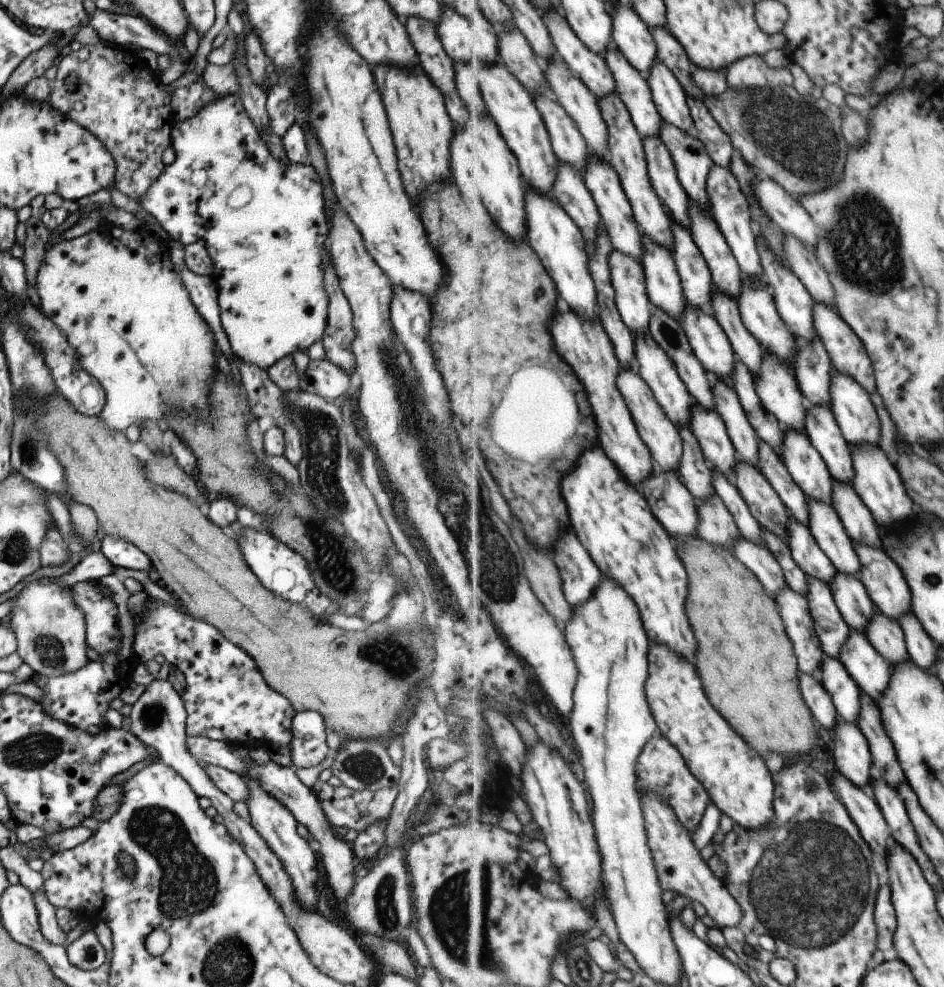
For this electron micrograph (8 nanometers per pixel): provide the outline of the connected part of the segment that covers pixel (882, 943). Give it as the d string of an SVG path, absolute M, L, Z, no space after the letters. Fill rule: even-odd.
M889 882L881 884L876 898L876 921L878 930L878 948L891 956L894 953L894 936L898 927L898 916L892 901L892 888Z

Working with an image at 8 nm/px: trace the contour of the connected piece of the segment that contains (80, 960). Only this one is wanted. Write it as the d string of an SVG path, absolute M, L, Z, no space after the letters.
M93 931L82 933L65 947L68 961L81 970L92 971L103 964L103 946L97 941Z

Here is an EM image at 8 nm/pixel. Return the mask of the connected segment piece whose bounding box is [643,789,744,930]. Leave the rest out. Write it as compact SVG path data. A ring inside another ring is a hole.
M656 792L643 794L643 806L645 806L645 820L649 826L649 846L653 846L653 858L660 876L660 883L664 890L671 890L681 895L687 895L692 902L701 903L708 910L709 916L722 930L727 927L739 926L744 918L744 910L740 902L723 879L715 877L709 864L702 857L700 850L693 842L692 835L685 826L679 824L675 811L669 808L665 802L659 800Z

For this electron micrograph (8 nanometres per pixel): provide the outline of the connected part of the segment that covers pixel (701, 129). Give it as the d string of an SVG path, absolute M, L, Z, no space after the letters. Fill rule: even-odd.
M688 97L688 103L698 130L698 137L705 143L714 164L730 168L736 154L731 137L701 99Z

